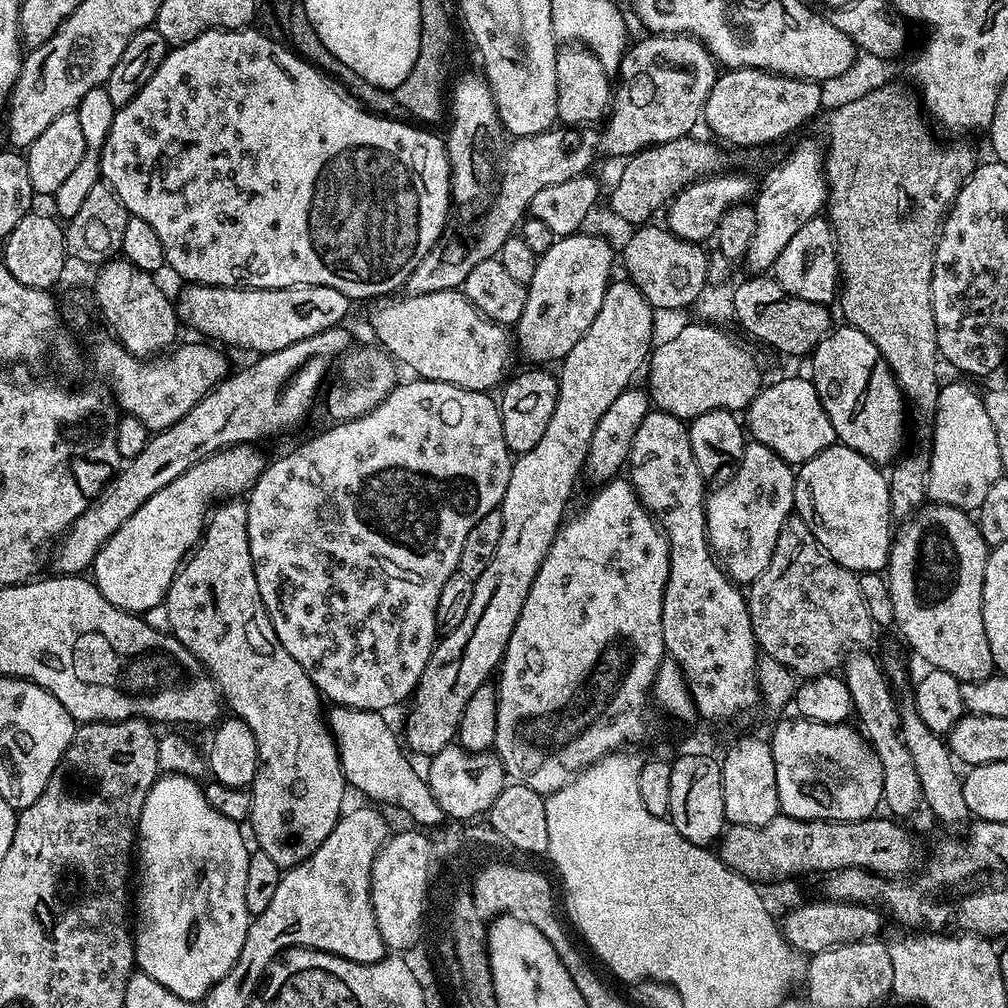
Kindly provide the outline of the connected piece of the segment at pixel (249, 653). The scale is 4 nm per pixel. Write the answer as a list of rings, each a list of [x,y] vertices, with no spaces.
[[[228,498],[217,503],[211,509],[204,526],[204,535],[200,537],[200,543],[192,549],[180,571],[173,578],[171,586],[168,587],[167,608],[169,624],[167,627],[170,629],[171,635],[175,636],[178,642],[182,642],[182,646],[186,646],[186,650],[190,650],[190,654],[194,654],[194,658],[202,661],[205,670],[216,681],[223,703],[227,707],[228,704],[232,707],[231,715],[244,720],[246,726],[250,726],[250,730],[254,730],[254,738],[258,742],[258,762],[260,763],[250,785],[252,793],[250,825],[252,824],[252,832],[256,835],[255,847],[259,851],[265,852],[273,862],[278,862],[278,866],[282,870],[293,868],[295,864],[301,864],[303,860],[310,858],[310,854],[314,854],[314,850],[318,850],[318,846],[322,846],[322,842],[326,842],[326,838],[330,838],[330,830],[334,830],[334,826],[345,811],[344,788],[346,789],[346,781],[340,755],[336,749],[336,740],[331,734],[326,719],[322,693],[316,689],[314,682],[310,682],[306,670],[302,670],[302,666],[298,666],[298,662],[294,662],[294,658],[290,658],[290,654],[286,654],[286,646],[282,646],[282,642],[278,642],[278,634],[274,634],[274,626],[270,622],[270,614],[262,602],[262,594],[258,594],[258,578],[254,578],[254,562],[250,554],[250,538],[248,537],[248,505],[243,499]]]

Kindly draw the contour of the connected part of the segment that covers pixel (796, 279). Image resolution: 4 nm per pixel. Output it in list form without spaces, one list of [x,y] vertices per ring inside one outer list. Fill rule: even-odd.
[[[827,215],[810,218],[810,222],[804,223],[794,233],[794,238],[786,242],[782,254],[778,254],[772,263],[770,275],[777,280],[785,295],[827,305],[835,301],[840,282],[840,263],[836,257],[836,232]]]

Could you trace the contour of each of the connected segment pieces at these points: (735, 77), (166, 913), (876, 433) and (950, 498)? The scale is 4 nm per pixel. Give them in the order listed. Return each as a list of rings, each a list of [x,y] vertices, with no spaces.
[[[730,68],[717,75],[706,98],[702,120],[708,123],[713,137],[721,136],[740,148],[772,144],[802,127],[819,110],[820,88],[815,80],[781,76],[764,68]]]
[[[161,774],[157,776],[154,786],[150,786],[150,794],[146,794],[146,802],[142,806],[138,829],[140,889],[137,892],[135,889],[134,892],[135,967],[150,978],[154,978],[154,982],[166,986],[166,990],[178,994],[178,998],[183,1000],[203,1001],[206,993],[232,969],[234,962],[238,962],[238,954],[242,954],[242,946],[246,942],[246,934],[250,923],[250,917],[246,910],[246,866],[250,855],[250,844],[248,848],[243,834],[240,833],[240,828],[241,825],[237,821],[226,818],[226,814],[218,814],[218,810],[214,810],[214,806],[210,806],[203,787],[191,776]]]
[[[836,326],[822,338],[822,342],[818,342],[815,352],[811,353],[811,360],[810,379],[818,390],[818,398],[834,426],[837,441],[862,454],[872,464],[891,465],[906,444],[906,405],[904,393],[900,391],[898,382],[886,358],[882,358],[878,346],[874,346],[874,342],[870,342],[870,338],[862,334],[862,330]]]
[[[945,383],[938,394],[936,419],[932,421],[932,457],[928,471],[927,499],[975,513],[982,506],[990,486],[1005,471],[998,454],[994,422],[986,414],[984,397],[968,384]]]

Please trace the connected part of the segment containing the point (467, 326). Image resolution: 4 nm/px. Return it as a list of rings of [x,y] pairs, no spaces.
[[[457,289],[438,290],[437,293],[418,294],[417,296],[411,296],[409,294],[402,296],[401,300],[389,299],[387,302],[384,302],[389,302],[389,304],[382,305],[372,316],[372,332],[376,335],[375,343],[383,348],[384,351],[390,353],[393,360],[399,362],[403,367],[405,364],[406,367],[413,368],[413,370],[416,371],[413,373],[421,380],[437,380],[438,382],[453,384],[459,388],[469,388],[475,392],[491,393],[493,391],[492,388],[497,387],[496,389],[499,389],[501,385],[505,383],[506,377],[509,375],[508,363],[512,360],[512,352],[514,356],[514,344],[510,339],[509,329],[505,327],[505,325],[498,324],[495,320],[485,318],[485,316],[465,298],[463,291]]]

